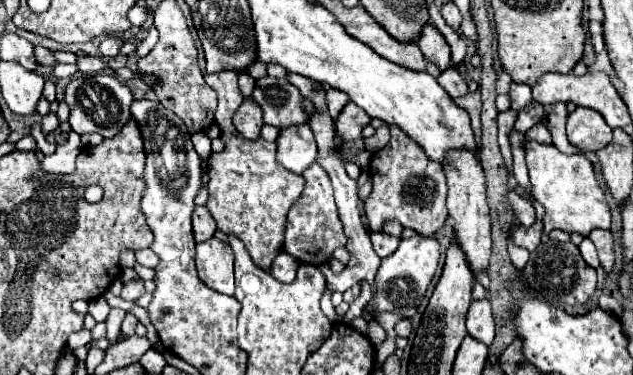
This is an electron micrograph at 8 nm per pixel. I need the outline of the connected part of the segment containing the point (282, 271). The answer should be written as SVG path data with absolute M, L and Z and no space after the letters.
M281 251L281 253L275 257L273 265L271 265L271 275L273 275L277 281L281 281L281 283L291 283L291 281L295 279L297 267L299 267L299 261L297 261L295 257L291 257L289 253Z

